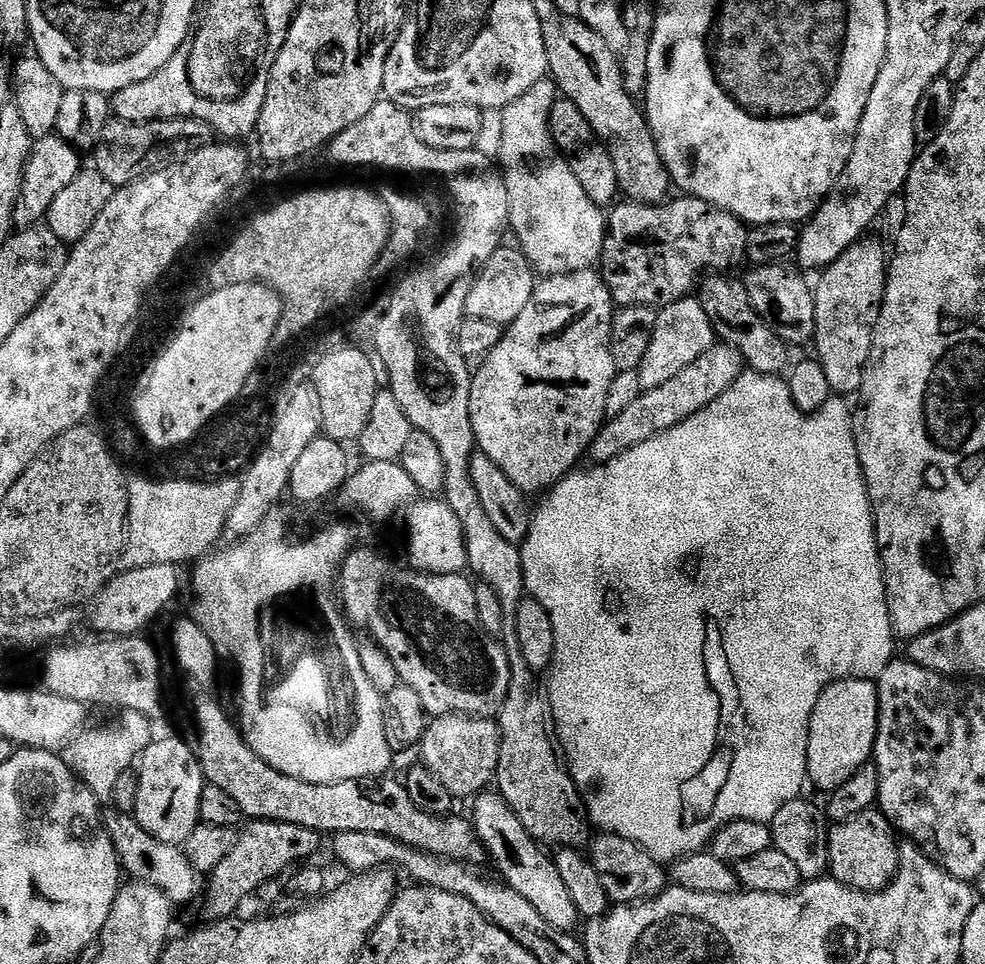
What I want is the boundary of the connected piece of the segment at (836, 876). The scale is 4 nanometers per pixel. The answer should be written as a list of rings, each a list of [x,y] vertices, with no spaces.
[[[870,807],[849,820],[839,821],[833,828],[836,829],[826,836],[831,879],[864,892],[887,888],[896,874],[900,854],[892,823],[883,812]]]

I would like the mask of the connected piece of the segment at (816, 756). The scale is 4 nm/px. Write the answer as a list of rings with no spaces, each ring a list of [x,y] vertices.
[[[833,680],[812,711],[808,727],[806,776],[830,794],[842,786],[864,764],[873,759],[876,746],[876,720],[880,716],[880,697],[870,680]]]

